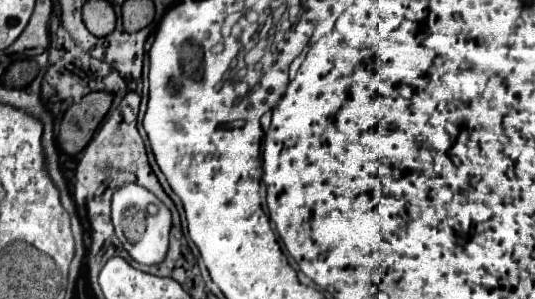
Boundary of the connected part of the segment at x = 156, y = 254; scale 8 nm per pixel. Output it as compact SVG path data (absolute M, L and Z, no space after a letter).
M134 183L122 185L122 189L118 189L112 197L112 223L116 227L118 239L128 249L132 259L146 265L158 265L164 259L168 251L168 233L172 227L172 213L158 197L154 197L154 193Z

